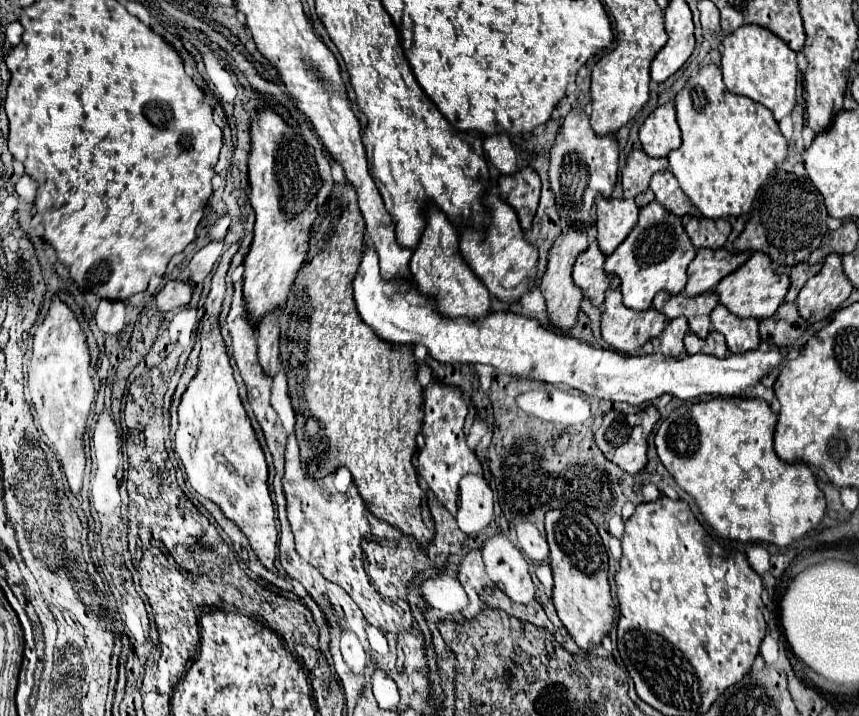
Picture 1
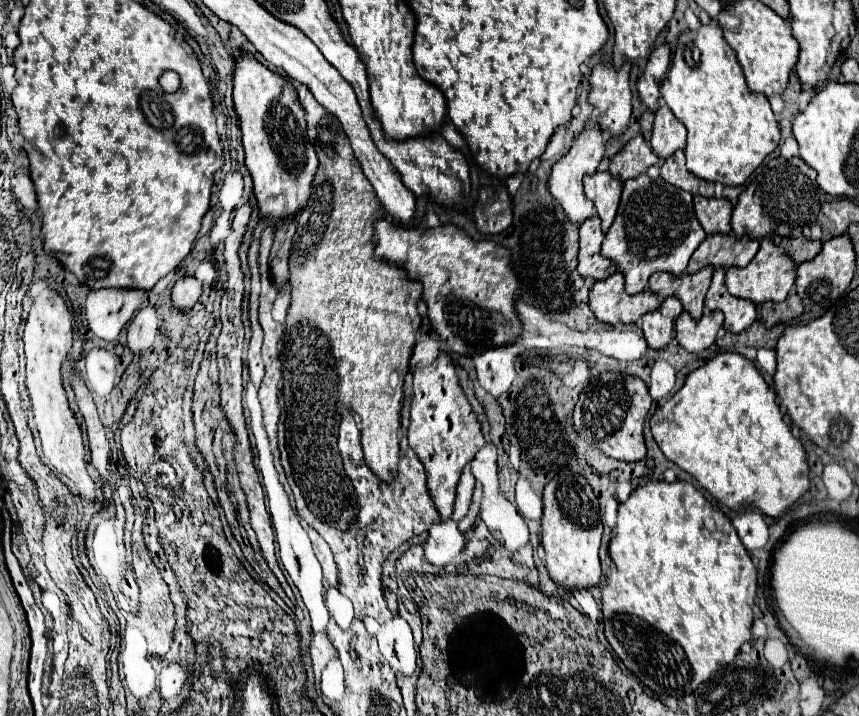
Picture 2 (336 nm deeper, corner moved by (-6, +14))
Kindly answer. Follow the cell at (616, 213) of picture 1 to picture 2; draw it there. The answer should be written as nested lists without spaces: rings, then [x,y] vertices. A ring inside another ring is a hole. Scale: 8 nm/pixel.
[[[595,172],[595,174],[583,178],[583,186],[585,186],[585,196],[597,208],[603,232],[607,232],[611,222],[615,220],[615,214],[619,208],[623,182],[615,180],[609,172]]]

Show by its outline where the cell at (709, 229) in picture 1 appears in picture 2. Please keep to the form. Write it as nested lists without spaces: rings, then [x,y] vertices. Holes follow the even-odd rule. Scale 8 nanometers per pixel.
[[[693,196],[695,214],[707,234],[729,234],[731,232],[731,212],[733,206],[725,198],[703,198]]]

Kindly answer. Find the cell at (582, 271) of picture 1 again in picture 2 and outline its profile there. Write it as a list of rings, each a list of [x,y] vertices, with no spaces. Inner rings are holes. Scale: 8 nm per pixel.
[[[599,216],[587,218],[579,226],[579,274],[589,278],[591,282],[605,280],[607,268],[611,266],[611,260],[601,256],[601,242],[603,242],[603,232],[601,232],[601,220]]]

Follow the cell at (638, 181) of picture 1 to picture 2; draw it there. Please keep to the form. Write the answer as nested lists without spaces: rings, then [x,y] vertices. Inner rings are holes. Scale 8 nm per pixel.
[[[639,134],[635,138],[631,138],[625,144],[625,148],[613,158],[613,162],[609,166],[609,172],[617,180],[625,182],[629,178],[637,178],[637,176],[645,174],[647,168],[657,164],[657,162],[659,162],[659,158],[653,154],[649,142]]]

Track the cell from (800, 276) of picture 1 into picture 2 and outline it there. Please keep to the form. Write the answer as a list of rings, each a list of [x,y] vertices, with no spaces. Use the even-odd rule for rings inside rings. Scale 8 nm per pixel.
[[[795,238],[795,240],[781,240],[779,246],[785,248],[787,256],[793,258],[795,264],[803,264],[813,260],[821,252],[821,242],[819,240],[807,240],[807,238]]]

